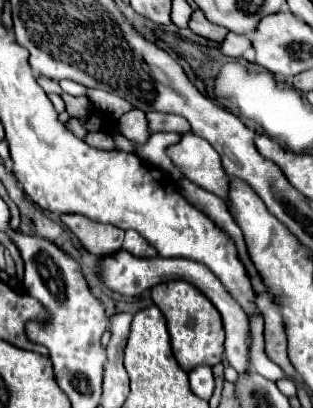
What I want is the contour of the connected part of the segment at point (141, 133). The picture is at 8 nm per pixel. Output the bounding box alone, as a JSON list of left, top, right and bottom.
[119,109,150,143]

